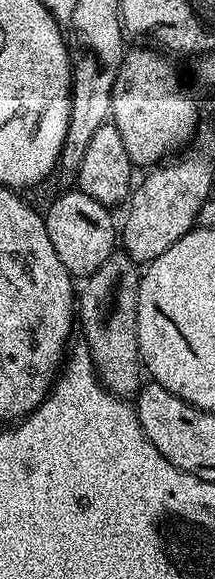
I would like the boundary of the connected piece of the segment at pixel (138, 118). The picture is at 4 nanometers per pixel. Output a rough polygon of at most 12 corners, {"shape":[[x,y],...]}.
{"shape":[[125,56],[110,121],[136,167],[183,150],[195,99],[169,58]]}

